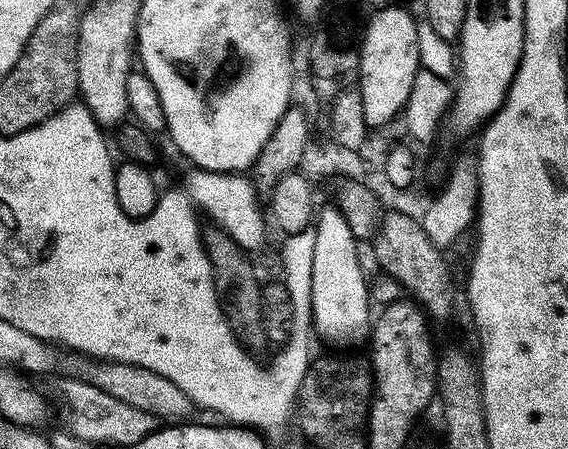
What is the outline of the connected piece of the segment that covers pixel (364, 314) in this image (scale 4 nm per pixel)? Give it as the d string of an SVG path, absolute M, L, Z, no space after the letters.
M331 204L318 211L315 218L317 239L311 272L312 327L317 336L337 346L353 346L368 339L372 327L368 279L361 270L358 241L345 216Z

